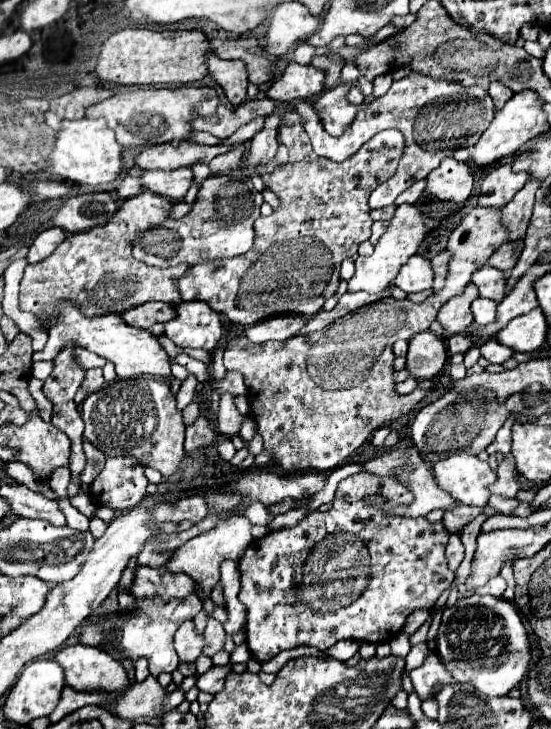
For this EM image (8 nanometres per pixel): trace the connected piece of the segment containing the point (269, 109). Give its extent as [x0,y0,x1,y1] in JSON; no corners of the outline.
[190,98,276,138]

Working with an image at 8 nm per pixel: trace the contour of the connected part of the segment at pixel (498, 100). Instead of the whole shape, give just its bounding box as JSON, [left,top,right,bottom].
[488,82,512,110]

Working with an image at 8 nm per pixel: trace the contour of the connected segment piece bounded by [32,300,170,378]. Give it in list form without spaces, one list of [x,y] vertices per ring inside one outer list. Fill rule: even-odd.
[[[62,300],[58,304],[58,314],[52,320],[48,318],[48,322],[50,322],[48,342],[46,342],[44,350],[33,353],[33,362],[52,360],[58,354],[58,350],[70,340],[70,342],[76,342],[78,346],[88,348],[90,352],[102,356],[104,360],[114,362],[118,378],[134,378],[140,374],[152,374],[152,376],[162,376],[162,378],[170,376],[168,354],[158,344],[158,338],[152,336],[148,330],[138,330],[132,326],[126,326],[126,322],[122,322],[118,318],[118,314],[104,314],[104,316],[88,318],[82,314],[82,310],[76,302]]]

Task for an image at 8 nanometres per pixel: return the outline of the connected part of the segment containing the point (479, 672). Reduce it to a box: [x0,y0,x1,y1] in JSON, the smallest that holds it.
[436,596,530,696]

